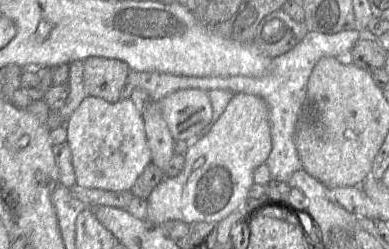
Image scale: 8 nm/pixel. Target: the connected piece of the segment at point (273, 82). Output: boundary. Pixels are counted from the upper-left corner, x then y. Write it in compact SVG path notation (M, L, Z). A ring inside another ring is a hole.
M307 31L304 38L289 52L273 58L271 70L260 77L229 76L229 77L190 77L167 74L162 72L133 72L129 76L132 85L143 89L152 101L159 102L167 95L183 89L214 89L231 91L234 94L246 93L262 98L269 110L272 150L265 164L270 171L271 180L288 182L291 176L303 169L298 156L294 134L295 126L302 115L306 104L306 91L309 77L314 66L322 57L337 57L343 52L351 51L359 39L359 31L342 31L336 34L323 34Z

